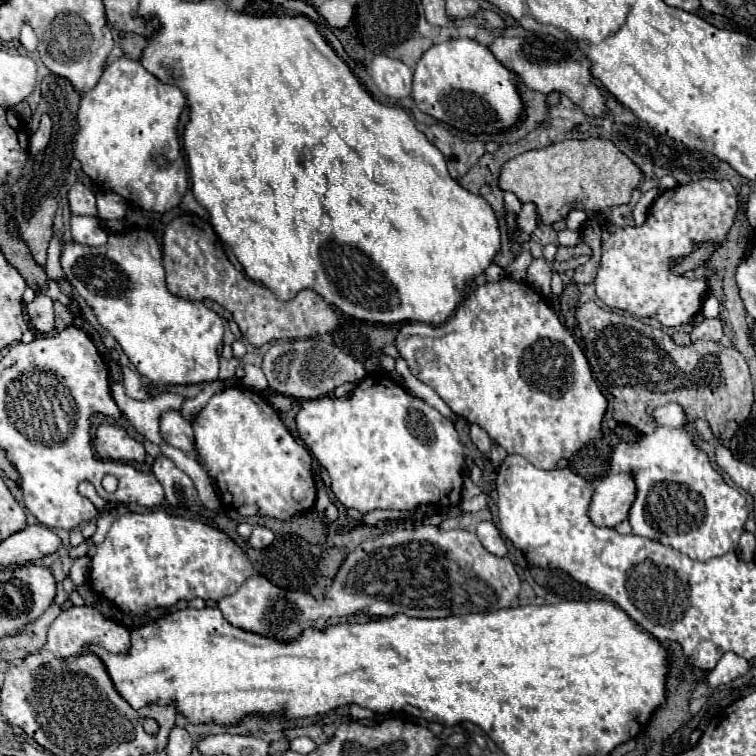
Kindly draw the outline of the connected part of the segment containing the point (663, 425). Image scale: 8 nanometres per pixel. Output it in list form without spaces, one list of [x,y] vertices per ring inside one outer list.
[[[681,405],[657,407],[651,417],[657,429],[635,443],[619,443],[609,467],[609,473],[629,473],[635,481],[635,503],[629,509],[633,533],[671,545],[699,561],[735,551],[749,515],[745,497],[725,483],[707,453],[697,447],[693,433],[687,431],[687,415]]]

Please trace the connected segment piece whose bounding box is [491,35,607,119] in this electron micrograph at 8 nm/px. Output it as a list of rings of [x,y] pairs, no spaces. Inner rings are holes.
[[[553,35],[497,37],[491,43],[491,51],[503,65],[515,71],[529,89],[541,93],[559,91],[567,95],[575,105],[579,105],[585,115],[597,119],[607,117],[607,97],[603,89],[593,81],[591,59],[573,41],[561,41]]]

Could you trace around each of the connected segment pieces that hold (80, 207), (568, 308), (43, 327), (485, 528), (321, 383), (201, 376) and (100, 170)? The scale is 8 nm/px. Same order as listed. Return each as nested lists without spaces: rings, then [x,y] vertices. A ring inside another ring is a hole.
[[[75,183],[69,189],[69,207],[73,215],[95,215],[95,195],[83,183]]]
[[[569,283],[561,297],[559,297],[559,303],[561,303],[561,315],[565,319],[565,325],[569,329],[575,329],[575,309],[577,309],[577,301],[579,301],[579,289],[575,283]]]
[[[37,295],[31,303],[27,303],[27,313],[39,333],[51,333],[55,329],[53,301],[47,295]]]
[[[483,521],[477,525],[477,537],[481,541],[481,545],[495,557],[507,557],[507,547],[505,541],[501,537],[501,533],[497,531],[497,527],[489,521]]]
[[[295,339],[275,343],[263,357],[261,369],[269,381],[269,387],[275,393],[293,399],[317,399],[323,395],[331,395],[335,387],[343,383],[359,383],[365,377],[361,361],[321,339]]]
[[[149,231],[109,235],[103,247],[87,247],[77,241],[61,249],[61,267],[67,281],[93,309],[137,371],[163,385],[187,385],[213,381],[219,373],[217,347],[223,339],[223,319],[201,301],[183,301],[165,287],[161,249]]]
[[[117,59],[105,67],[95,89],[85,93],[79,103],[77,125],[79,133],[75,139],[75,159],[81,163],[85,175],[89,175],[99,187],[105,191],[113,191],[121,195],[127,203],[137,205],[145,211],[165,213],[177,207],[187,191],[187,165],[181,153],[177,123],[183,113],[185,97],[175,85],[163,85],[151,73],[147,73],[139,61]]]

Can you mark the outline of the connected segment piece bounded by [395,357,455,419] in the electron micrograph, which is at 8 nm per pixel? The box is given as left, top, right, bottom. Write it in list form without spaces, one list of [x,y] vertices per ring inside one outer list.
[[[397,357],[395,371],[403,377],[404,387],[411,393],[411,395],[415,395],[415,397],[427,401],[427,403],[429,403],[431,407],[435,407],[441,415],[445,415],[445,417],[449,417],[449,419],[455,419],[455,413],[453,413],[453,411],[439,399],[439,395],[437,395],[431,387],[423,385],[421,381],[417,381],[417,379],[411,375],[411,371],[409,371],[409,367],[407,367],[407,363],[405,363],[403,357]]]

